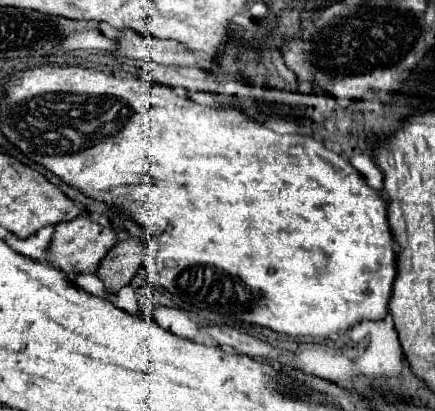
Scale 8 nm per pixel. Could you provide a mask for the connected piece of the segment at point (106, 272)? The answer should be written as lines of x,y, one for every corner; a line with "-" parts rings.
126,239
120,245
114,245
96,269
96,275
104,283
104,291
118,293
124,285
128,285
138,271
144,255
146,245
142,239

